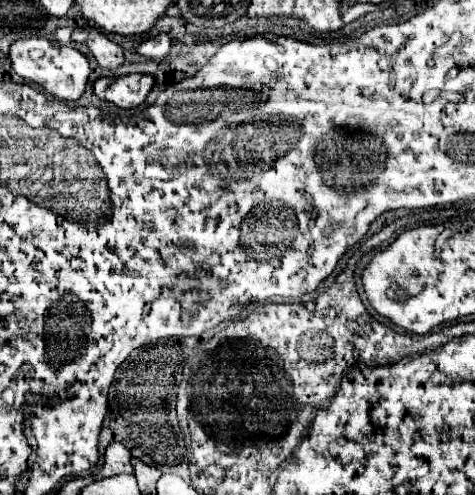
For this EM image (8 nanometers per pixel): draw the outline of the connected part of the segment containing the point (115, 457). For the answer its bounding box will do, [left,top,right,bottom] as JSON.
[96,441,132,479]

